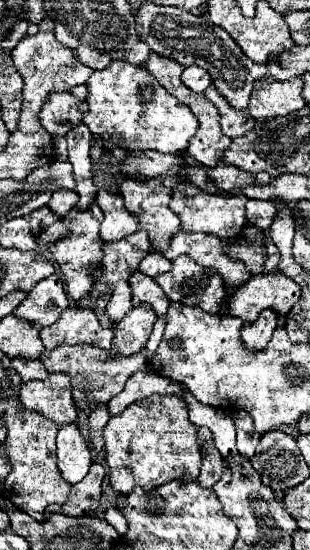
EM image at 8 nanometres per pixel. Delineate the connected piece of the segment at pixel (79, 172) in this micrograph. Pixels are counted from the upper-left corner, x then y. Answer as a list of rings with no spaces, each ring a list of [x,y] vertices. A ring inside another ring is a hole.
[[[77,124],[67,132],[67,146],[69,146],[69,162],[75,170],[77,180],[77,194],[79,194],[79,208],[87,208],[87,204],[93,202],[93,192],[97,194],[97,188],[93,186],[93,174],[91,174],[91,138],[93,134],[85,124]]]

